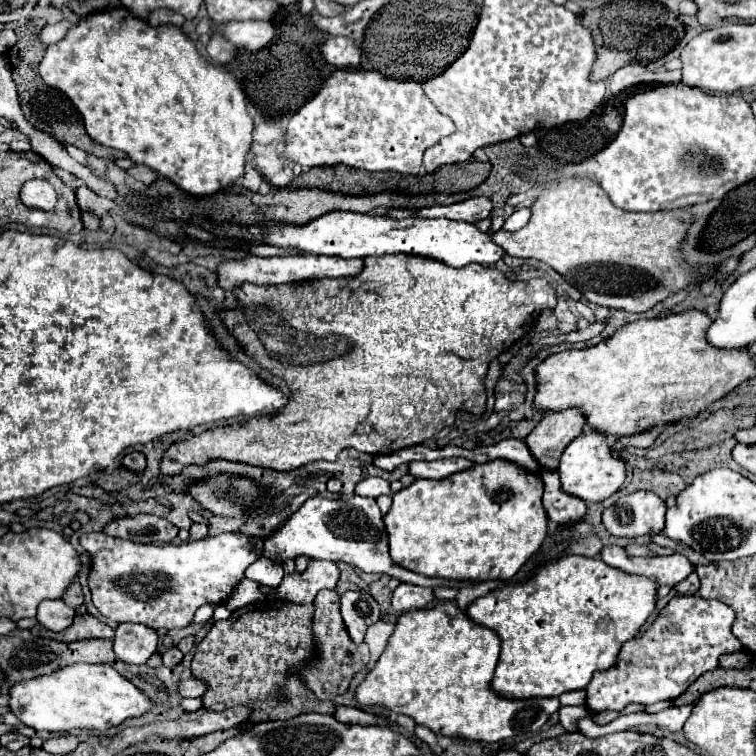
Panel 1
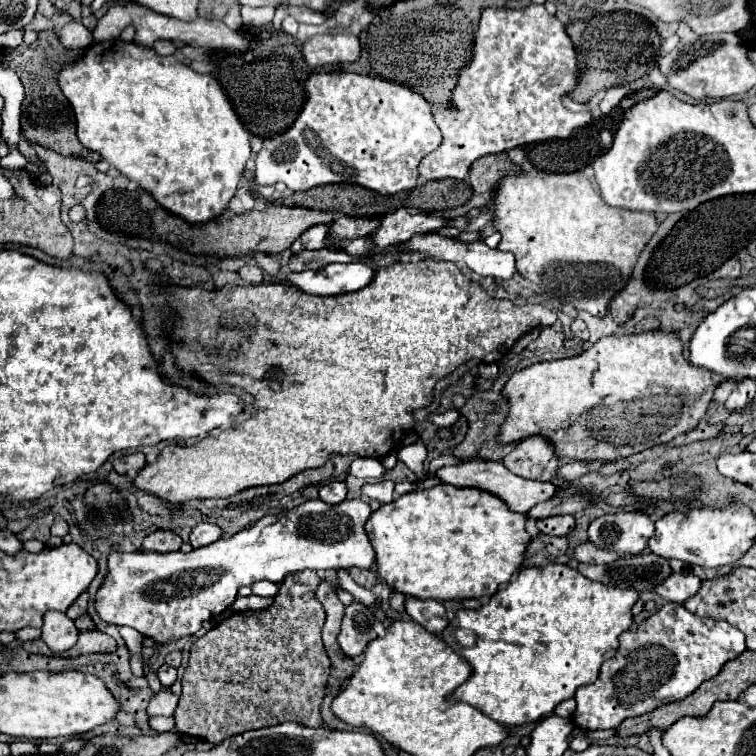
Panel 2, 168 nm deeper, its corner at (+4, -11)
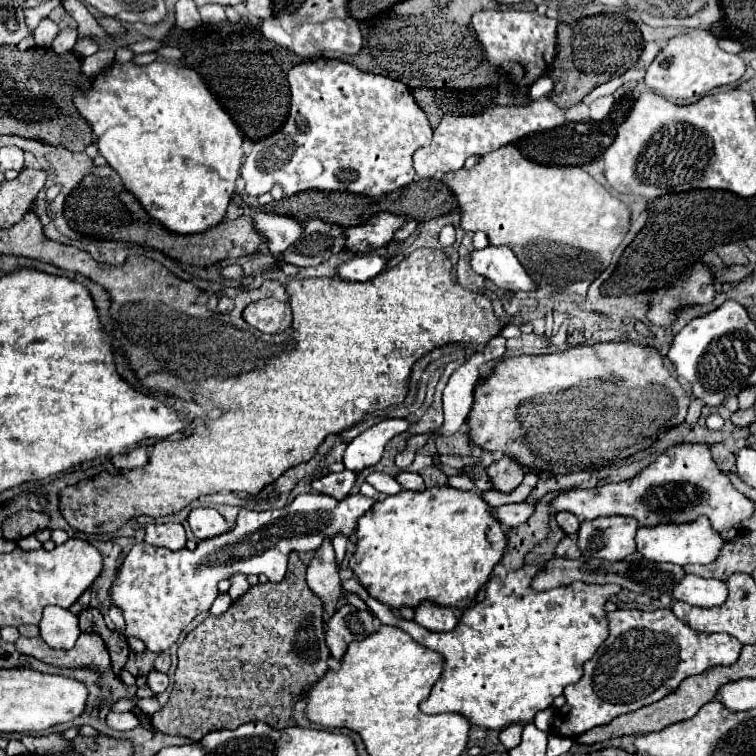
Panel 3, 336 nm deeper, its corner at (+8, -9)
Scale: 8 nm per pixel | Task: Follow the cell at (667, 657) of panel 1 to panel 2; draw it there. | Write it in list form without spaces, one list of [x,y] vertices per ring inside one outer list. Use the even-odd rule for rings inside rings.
[[[664,604],[646,618],[636,632],[628,630],[620,636],[616,656],[602,664],[602,672],[594,684],[576,690],[574,700],[578,706],[572,724],[580,730],[616,728],[626,718],[642,716],[662,704],[684,700],[744,650],[744,634],[732,628],[732,624],[726,624],[726,620],[700,618],[682,604]]]

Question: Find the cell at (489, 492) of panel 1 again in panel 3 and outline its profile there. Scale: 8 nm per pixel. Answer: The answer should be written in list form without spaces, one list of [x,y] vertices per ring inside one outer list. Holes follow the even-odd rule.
[[[450,486],[424,488],[418,492],[402,490],[394,496],[380,498],[358,520],[356,552],[350,558],[350,568],[366,592],[390,608],[416,608],[424,600],[446,608],[466,608],[488,582],[492,568],[500,562],[506,548],[506,534],[490,510],[478,492],[462,492]]]

